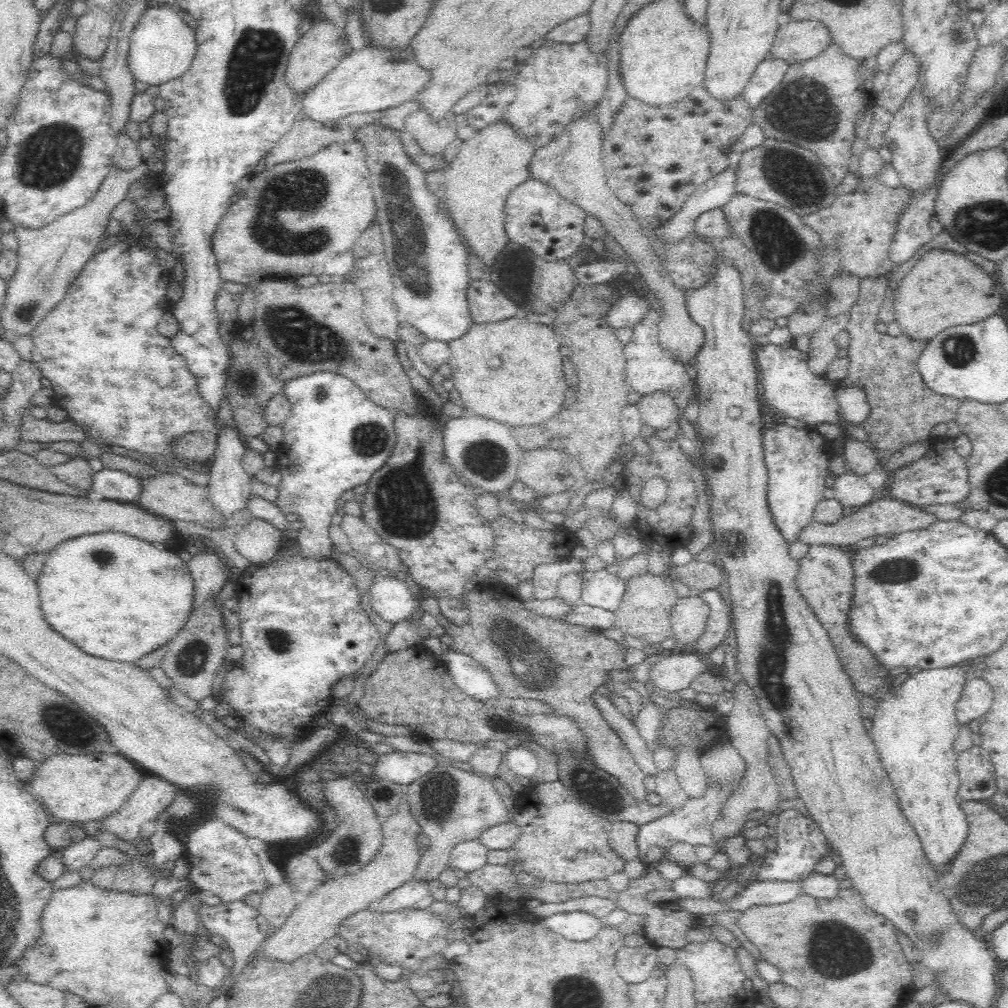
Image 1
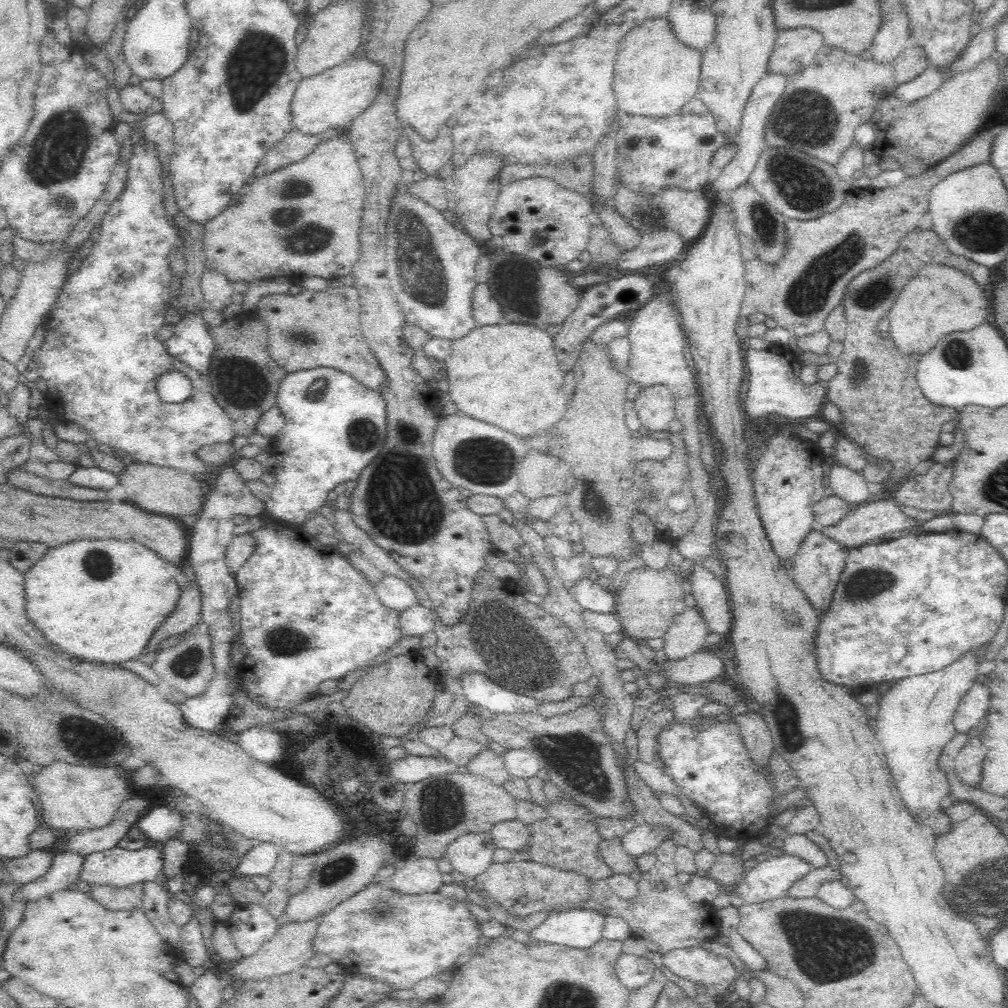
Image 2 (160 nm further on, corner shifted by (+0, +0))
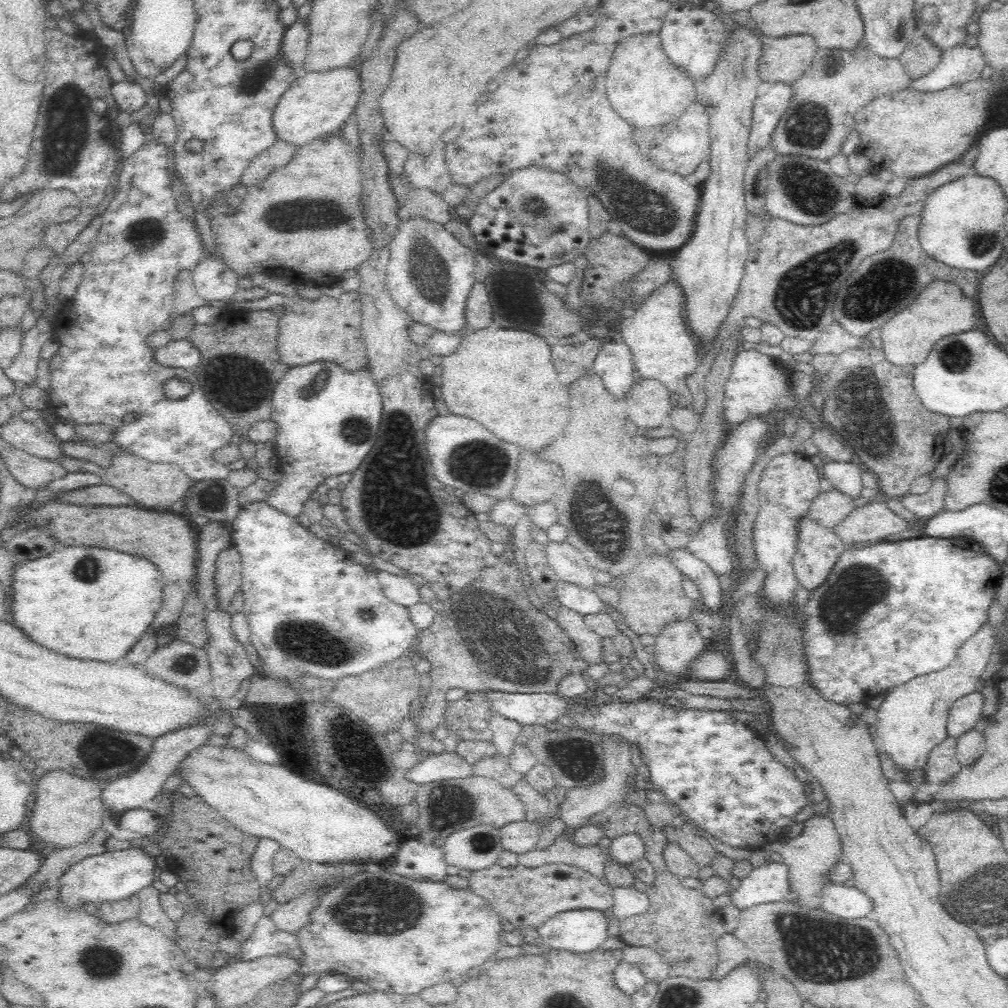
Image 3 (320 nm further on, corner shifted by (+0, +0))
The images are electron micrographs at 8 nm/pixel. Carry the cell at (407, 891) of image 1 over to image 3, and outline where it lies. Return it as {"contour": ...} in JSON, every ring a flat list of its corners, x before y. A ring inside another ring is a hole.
{"contour":[[416,836,404,839,394,860,397,862,396,874,430,882,443,881,449,865,445,861,443,848,432,842,422,843]]}

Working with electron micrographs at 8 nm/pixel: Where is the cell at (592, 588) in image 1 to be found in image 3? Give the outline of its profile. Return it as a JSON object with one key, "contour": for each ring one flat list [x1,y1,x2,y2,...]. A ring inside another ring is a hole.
{"contour":[[559,580,555,587,555,596,563,608,576,611,582,616,606,611,607,608,598,592,579,588,570,582]]}

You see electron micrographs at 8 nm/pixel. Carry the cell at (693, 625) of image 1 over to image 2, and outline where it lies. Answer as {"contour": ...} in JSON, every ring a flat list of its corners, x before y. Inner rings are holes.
{"contour":[[686,608,684,612,673,616,670,627,663,637,662,650,666,661,682,660,697,653,706,645,706,637,710,633,707,623,697,608]]}

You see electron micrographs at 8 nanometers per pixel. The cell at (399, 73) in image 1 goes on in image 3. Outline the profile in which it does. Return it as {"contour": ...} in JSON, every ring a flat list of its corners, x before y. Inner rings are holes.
{"contour":[[357,64,325,71,307,71,294,80,274,108,272,129,277,141,302,147,317,136,339,133,357,106,361,94,360,69]]}

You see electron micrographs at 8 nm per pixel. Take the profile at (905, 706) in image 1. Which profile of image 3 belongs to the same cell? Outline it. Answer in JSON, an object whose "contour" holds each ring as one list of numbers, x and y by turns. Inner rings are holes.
{"contour":[[984,624,952,659,952,662,936,672,915,676,904,684,891,688,877,712,876,732,882,740,883,751,890,755,894,764,905,770,914,792,924,780,922,768,926,764,928,752,948,737,946,718,952,706,964,696,976,692,976,682,985,675,986,665,990,662,992,650,996,652,996,638,992,624]]}

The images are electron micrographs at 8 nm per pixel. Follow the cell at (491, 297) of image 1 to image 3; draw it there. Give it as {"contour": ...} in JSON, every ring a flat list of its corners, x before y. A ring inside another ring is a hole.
{"contour":[[474,282,468,292,464,306,464,319,473,331,485,329,492,324,492,308,482,282]]}

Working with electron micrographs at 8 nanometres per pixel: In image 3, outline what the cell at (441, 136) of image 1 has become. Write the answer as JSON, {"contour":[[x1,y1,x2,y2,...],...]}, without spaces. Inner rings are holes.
{"contour":[[442,142,434,144,433,152,426,158,411,154,403,166,403,178,410,182,414,189,430,189,442,194,451,184,451,174,446,168]]}

